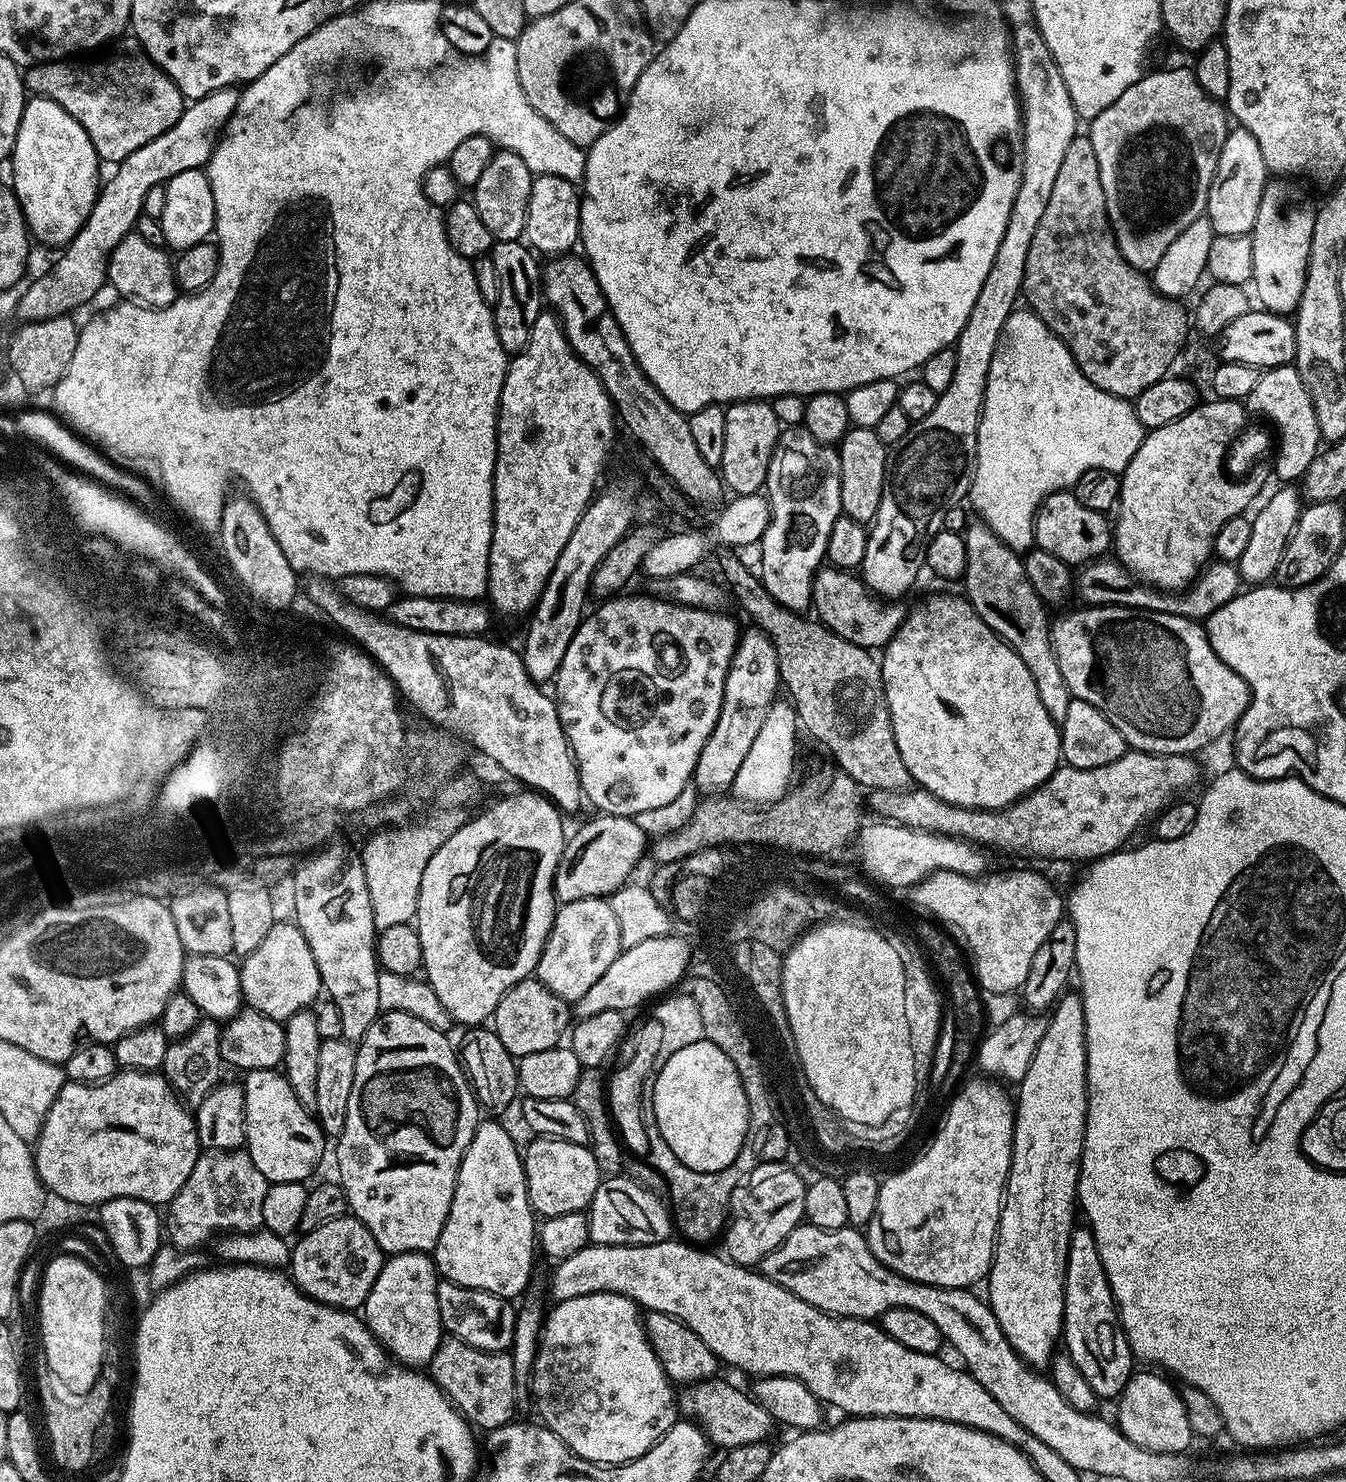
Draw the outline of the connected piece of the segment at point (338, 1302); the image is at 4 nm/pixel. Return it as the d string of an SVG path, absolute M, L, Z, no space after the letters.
M351 1214L330 1218L330 1222L322 1222L322 1226L303 1233L299 1238L297 1244L291 1245L290 1275L293 1282L305 1294L323 1300L325 1304L349 1310L364 1305L382 1270L386 1253L362 1221Z

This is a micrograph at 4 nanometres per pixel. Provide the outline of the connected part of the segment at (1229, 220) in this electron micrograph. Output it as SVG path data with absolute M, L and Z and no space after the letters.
M1236 126L1229 131L1224 149L1220 151L1216 173L1208 191L1206 220L1212 223L1216 236L1247 236L1258 218L1258 206L1264 197L1264 186L1270 179L1258 142L1245 128Z

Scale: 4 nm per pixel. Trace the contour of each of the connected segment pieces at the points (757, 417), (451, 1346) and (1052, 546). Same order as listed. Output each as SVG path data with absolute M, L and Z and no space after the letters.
M767 399L737 400L724 408L726 442L718 475L727 491L737 496L754 495L764 488L772 451L782 426L774 418L774 410Z
M444 1338L432 1359L430 1375L473 1429L501 1428L517 1415L514 1369L508 1352L483 1352L461 1340Z
M1065 490L1050 494L1036 511L1035 547L1046 550L1046 554L1054 554L1062 563L1069 566L1083 566L1091 560L1099 560L1104 552L1113 547L1114 528L1109 517L1098 510L1090 510L1090 506L1082 506L1078 502L1075 491Z

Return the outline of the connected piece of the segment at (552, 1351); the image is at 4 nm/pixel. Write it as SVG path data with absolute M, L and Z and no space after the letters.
M609 1292L586 1294L582 1298L562 1300L555 1307L553 1312L551 1310L547 1313L543 1332L540 1335L536 1361L533 1364L531 1394L534 1397L535 1411L537 1413L540 1411L539 1419L550 1431L558 1434L558 1438L562 1438L562 1442L566 1442L566 1446L574 1455L581 1456L590 1464L629 1464L634 1458L642 1458L642 1454L646 1454L646 1450L650 1450L650 1446L654 1446L654 1442L658 1442L658 1438L662 1438L662 1434L666 1434L666 1430L670 1430L670 1426L676 1423L678 1400L674 1392L672 1396L674 1385L658 1362L657 1349L654 1347L653 1341L651 1344L647 1334L644 1333L644 1324L640 1321L641 1309L630 1298Z

